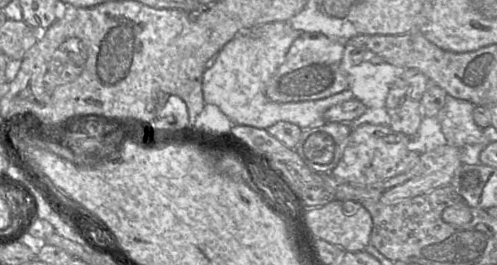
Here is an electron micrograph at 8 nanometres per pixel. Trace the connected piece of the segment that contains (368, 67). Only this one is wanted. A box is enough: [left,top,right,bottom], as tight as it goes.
[348,60,403,126]

